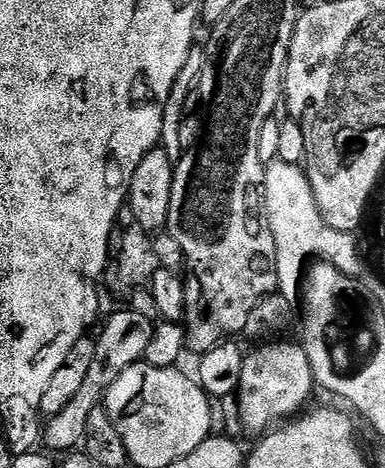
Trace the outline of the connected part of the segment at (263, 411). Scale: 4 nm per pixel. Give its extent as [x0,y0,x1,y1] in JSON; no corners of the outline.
[237,341,317,437]

